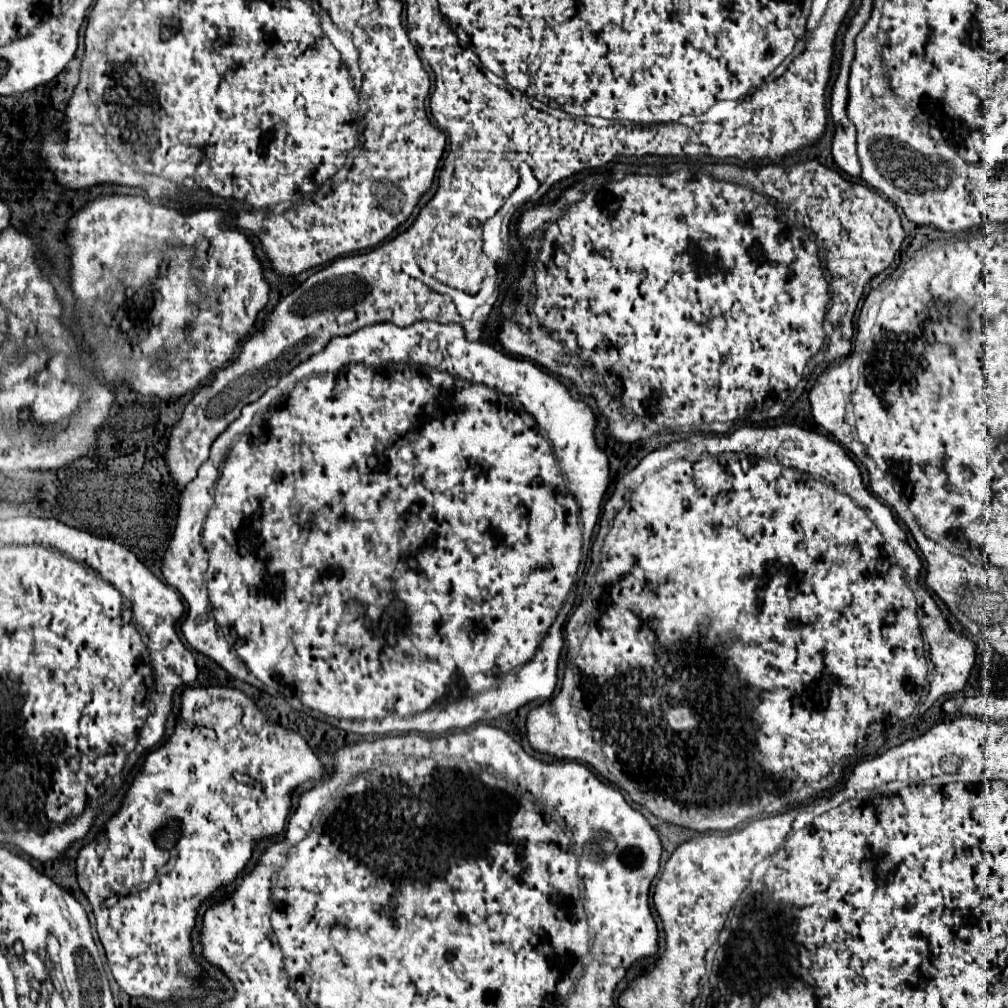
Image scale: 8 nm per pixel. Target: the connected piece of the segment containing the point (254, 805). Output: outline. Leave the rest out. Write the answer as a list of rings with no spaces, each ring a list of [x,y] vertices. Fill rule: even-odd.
[[[208,686],[208,688],[186,688],[182,692],[182,716],[178,718],[178,726],[174,730],[174,734],[166,740],[166,744],[162,744],[160,748],[156,748],[154,752],[150,752],[146,756],[144,768],[142,772],[136,776],[134,784],[130,786],[124,804],[120,808],[120,812],[108,820],[106,824],[106,850],[102,854],[96,854],[96,850],[92,846],[86,846],[80,850],[78,860],[76,860],[76,874],[78,874],[78,884],[82,888],[82,892],[86,894],[86,898],[90,900],[92,908],[94,908],[94,916],[96,916],[96,930],[100,936],[100,942],[106,950],[106,958],[108,958],[108,966],[116,978],[116,982],[122,986],[122,990],[130,996],[148,996],[154,1000],[170,1000],[170,998],[198,998],[204,996],[206,992],[198,992],[196,990],[196,974],[200,972],[200,968],[196,966],[196,962],[190,958],[192,952],[192,944],[190,944],[190,934],[196,922],[196,912],[200,908],[200,902],[204,898],[208,898],[214,890],[228,886],[230,882],[234,882],[234,878],[244,870],[246,862],[250,860],[254,842],[258,838],[264,836],[276,836],[282,832],[286,816],[290,812],[290,792],[306,782],[306,780],[318,780],[322,776],[324,768],[320,764],[320,760],[316,758],[316,754],[312,752],[312,748],[306,744],[306,740],[296,734],[296,732],[288,732],[282,726],[276,726],[272,722],[268,722],[268,718],[256,708],[256,704],[240,690],[232,690],[232,688],[224,688],[224,686]],[[240,776],[248,776],[252,778],[252,782],[240,782]],[[168,820],[178,820],[180,822],[180,840],[172,850],[160,850],[156,848],[154,842],[154,834],[158,830],[162,830],[166,826]]]

